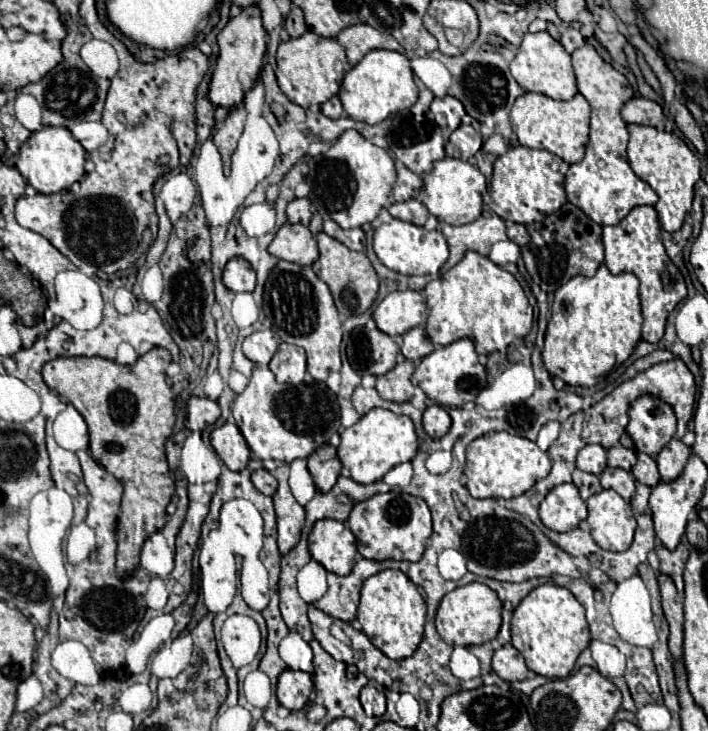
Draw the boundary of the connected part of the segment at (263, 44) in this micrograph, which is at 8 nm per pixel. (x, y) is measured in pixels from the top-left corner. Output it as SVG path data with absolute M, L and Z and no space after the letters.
M259 5L243 7L237 17L229 19L223 31L217 35L217 43L219 43L219 57L211 79L209 99L213 101L213 105L223 105L231 109L233 105L241 105L245 93L253 87L253 81L259 77L263 67L263 57L267 49L267 31L263 29L261 23Z

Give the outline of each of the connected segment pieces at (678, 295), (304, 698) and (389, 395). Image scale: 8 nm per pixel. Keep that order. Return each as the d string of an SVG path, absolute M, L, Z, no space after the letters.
M641 205L635 207L621 223L613 225L613 227L603 227L603 245L605 245L605 265L613 275L619 273L633 273L639 277L641 281L641 307L643 307L643 339L649 343L657 343L663 333L665 333L665 323L669 313L675 309L677 303L681 303L687 297L687 285L683 275L679 273L679 269L673 265L673 261L669 259L669 255L665 253L663 241L661 241L661 225L659 225L659 217L655 207L649 205Z
M285 669L281 673L277 683L277 699L283 707L289 711L299 711L309 701L309 695L313 691L313 679L305 671L293 671Z
M401 359L389 373L377 377L377 391L383 399L387 401L395 401L395 403L405 403L411 401L413 397L413 383L411 383L411 375L413 375L413 363L407 359Z

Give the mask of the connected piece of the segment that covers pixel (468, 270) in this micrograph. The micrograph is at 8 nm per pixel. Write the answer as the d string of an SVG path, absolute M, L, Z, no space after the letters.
M467 251L457 265L431 281L423 293L429 307L425 329L429 339L439 345L449 345L467 337L475 343L477 353L503 353L513 341L523 339L533 325L533 307L529 305L519 281L509 271L475 251Z

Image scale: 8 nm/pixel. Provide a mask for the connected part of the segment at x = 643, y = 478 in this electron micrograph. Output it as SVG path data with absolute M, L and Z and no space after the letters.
M637 453L637 463L633 465L631 473L635 475L635 479L643 485L649 485L649 487L655 487L659 483L659 469L657 469L657 463L645 455L645 453Z

